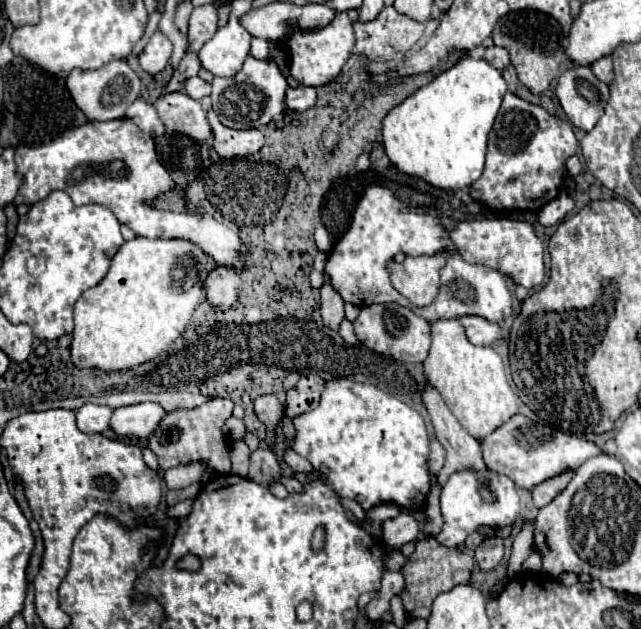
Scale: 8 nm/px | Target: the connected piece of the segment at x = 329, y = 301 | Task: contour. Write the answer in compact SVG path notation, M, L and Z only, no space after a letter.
M330 284L320 288L320 314L324 324L338 332L338 326L344 320L344 302Z

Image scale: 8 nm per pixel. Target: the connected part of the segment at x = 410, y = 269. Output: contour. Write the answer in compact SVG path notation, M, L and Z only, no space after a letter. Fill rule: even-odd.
M446 254L438 256L406 256L404 262L390 260L388 270L390 270L390 282L392 286L406 296L412 304L416 306L428 306L434 302L440 286L438 270L442 268Z

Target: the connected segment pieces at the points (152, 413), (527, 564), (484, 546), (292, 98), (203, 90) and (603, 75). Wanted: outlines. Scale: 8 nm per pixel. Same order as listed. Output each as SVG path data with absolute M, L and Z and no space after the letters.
M142 402L134 406L116 408L110 418L110 428L128 440L146 440L164 416L164 408L154 402Z
M534 550L534 552L524 560L522 568L524 568L526 572L540 572L540 570L542 570L542 556Z
M488 538L476 548L476 562L480 570L490 572L494 570L504 556L504 544L500 538Z
M298 86L298 88L290 88L286 90L286 106L290 110L308 110L310 106L314 106L316 102L316 88L308 88L308 86Z
M198 76L186 80L186 86L184 86L184 88L186 88L186 94L188 94L190 98L194 98L194 100L200 100L200 98L204 98L204 96L210 96L210 84L204 82L204 80L198 78Z
M604 56L604 58L596 60L596 62L592 62L592 64L590 64L590 70L596 74L598 80L610 84L610 82L614 80L614 72L612 72L612 56Z

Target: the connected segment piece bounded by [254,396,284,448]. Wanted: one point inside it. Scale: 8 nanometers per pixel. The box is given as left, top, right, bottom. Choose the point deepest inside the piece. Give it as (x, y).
(269, 410)

